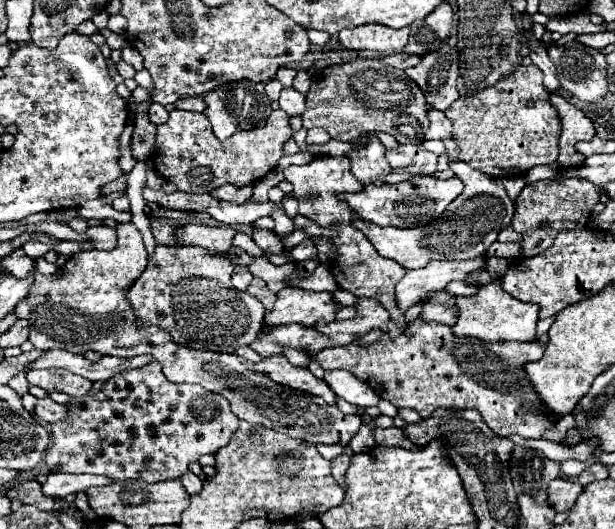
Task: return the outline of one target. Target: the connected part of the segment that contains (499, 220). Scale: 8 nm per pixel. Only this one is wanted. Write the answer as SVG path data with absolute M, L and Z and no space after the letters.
M423 140L421 148L431 151L437 156L443 153L447 155L449 168L465 184L463 194L457 196L447 206L447 210L441 214L441 218L437 218L435 222L431 222L429 226L423 226L423 228L393 228L393 226L381 228L381 226L375 226L361 218L355 218L353 226L359 228L371 240L371 244L383 258L391 258L407 270L423 268L423 266L427 266L427 262L433 262L433 260L471 260L471 258L481 256L497 240L499 230L503 230L511 224L511 218L515 212L515 202L507 196L501 180L495 180L479 170L473 170L471 166L463 164L461 160L455 160L453 156L447 154L442 141Z

